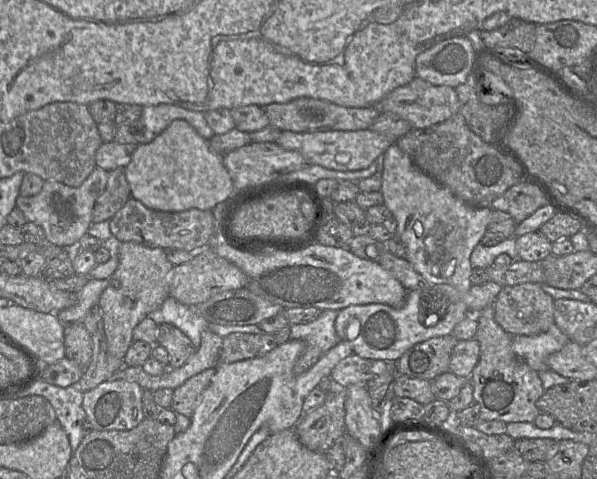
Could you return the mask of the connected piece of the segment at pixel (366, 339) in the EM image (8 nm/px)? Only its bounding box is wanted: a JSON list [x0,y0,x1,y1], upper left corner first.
[334,290,469,363]

